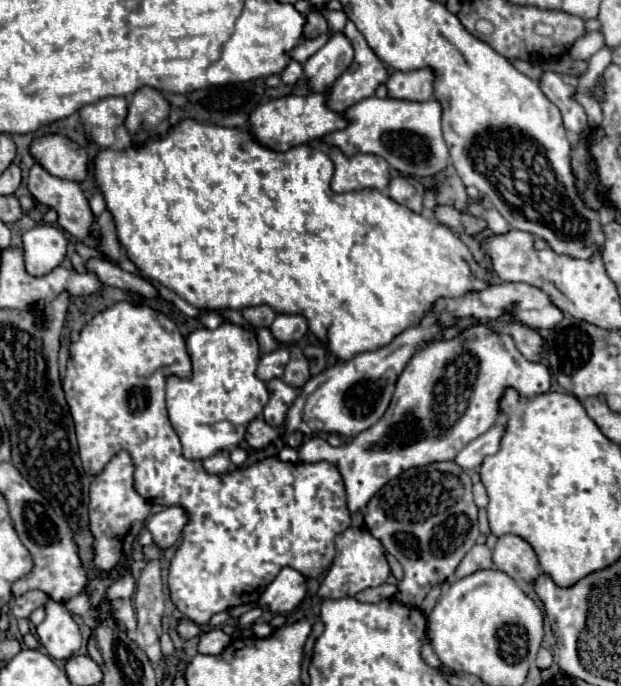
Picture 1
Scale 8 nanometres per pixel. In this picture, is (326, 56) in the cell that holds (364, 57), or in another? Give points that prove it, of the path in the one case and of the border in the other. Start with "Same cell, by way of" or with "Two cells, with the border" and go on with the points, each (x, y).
Two cells, with the border (329, 90), (337, 80), (337, 77), (340, 77), (345, 72), (345, 69), (349, 67), (350, 62), (353, 62), (354, 59), (353, 44), (343, 31)

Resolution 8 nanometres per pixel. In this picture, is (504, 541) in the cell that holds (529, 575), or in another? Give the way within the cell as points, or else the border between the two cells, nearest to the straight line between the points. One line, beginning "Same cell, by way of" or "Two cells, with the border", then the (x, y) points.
Same cell, by way of (507, 550)

